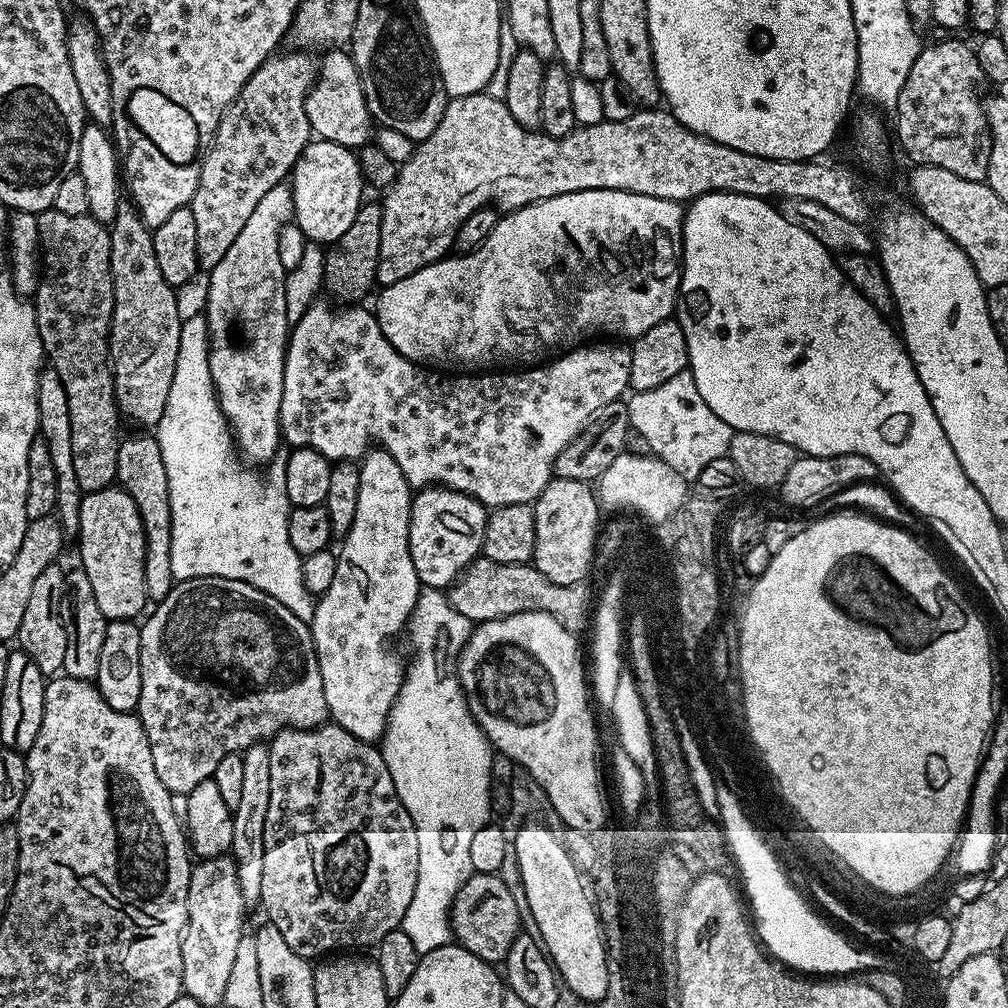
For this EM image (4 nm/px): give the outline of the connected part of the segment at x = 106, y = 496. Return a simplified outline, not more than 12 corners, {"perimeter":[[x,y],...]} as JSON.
{"perimeter":[[119,486],[81,495],[78,564],[107,621],[148,595],[144,527]]}

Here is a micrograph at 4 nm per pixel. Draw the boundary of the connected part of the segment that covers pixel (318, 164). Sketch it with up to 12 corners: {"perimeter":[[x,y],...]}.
{"perimeter":[[313,138],[290,173],[295,224],[330,246],[354,223],[353,149]]}

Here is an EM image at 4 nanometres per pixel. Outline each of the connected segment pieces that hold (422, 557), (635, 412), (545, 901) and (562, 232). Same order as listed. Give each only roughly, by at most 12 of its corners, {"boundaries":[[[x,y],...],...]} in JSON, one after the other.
{"boundaries":[[[429,486],[410,510],[421,585],[447,590],[481,555],[489,509]],[[691,369],[632,392],[629,427],[684,480],[728,453],[734,429]],[[514,836],[522,900],[563,987],[603,1001],[610,961],[573,853]],[[558,194],[379,289],[445,374],[635,338],[680,295],[679,200]]]}

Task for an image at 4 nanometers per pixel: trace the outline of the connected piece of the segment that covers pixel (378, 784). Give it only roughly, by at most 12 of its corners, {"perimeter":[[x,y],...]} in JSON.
{"perimeter":[[272,737],[261,896],[305,958],[403,925],[418,830],[375,743]]}

